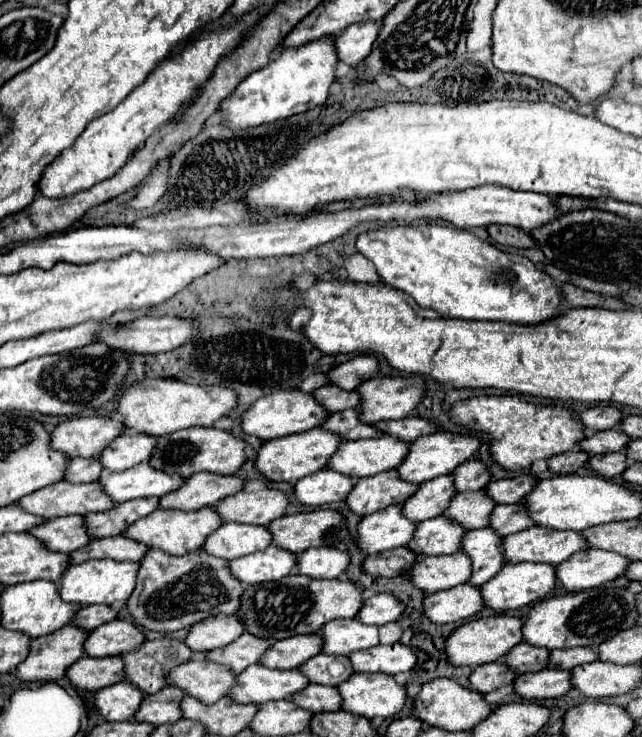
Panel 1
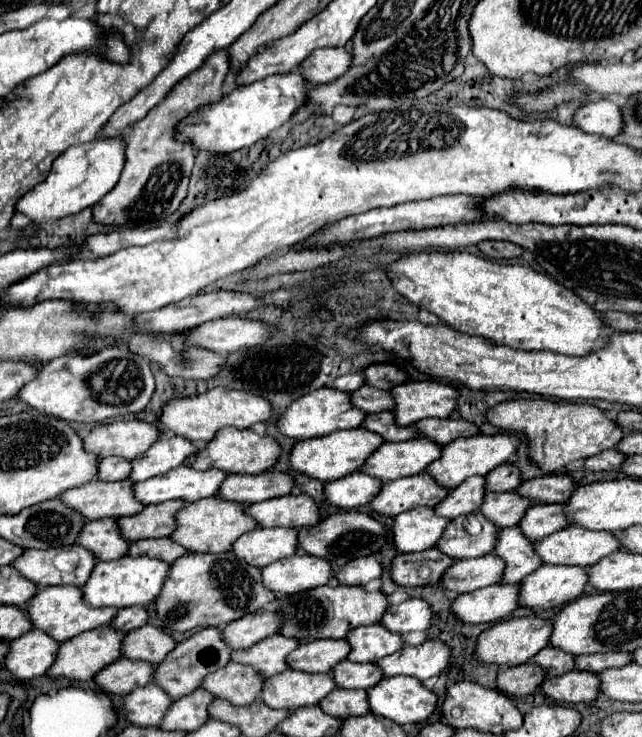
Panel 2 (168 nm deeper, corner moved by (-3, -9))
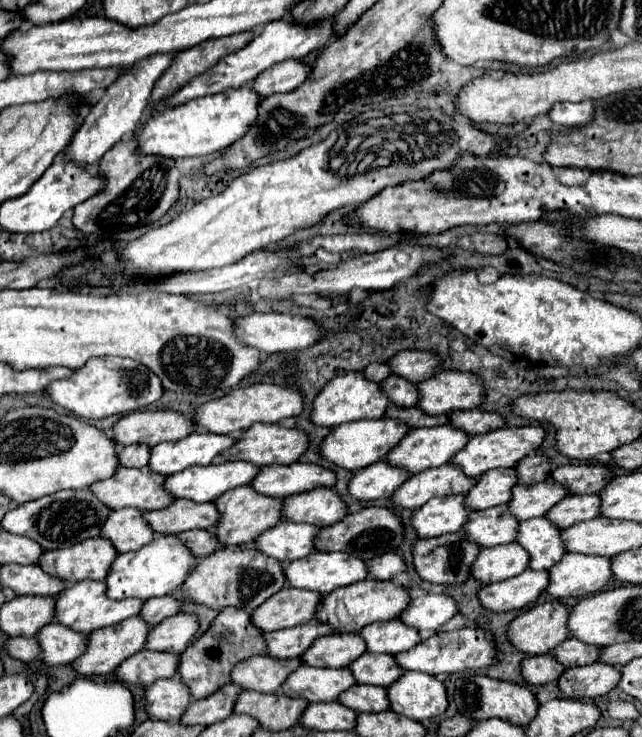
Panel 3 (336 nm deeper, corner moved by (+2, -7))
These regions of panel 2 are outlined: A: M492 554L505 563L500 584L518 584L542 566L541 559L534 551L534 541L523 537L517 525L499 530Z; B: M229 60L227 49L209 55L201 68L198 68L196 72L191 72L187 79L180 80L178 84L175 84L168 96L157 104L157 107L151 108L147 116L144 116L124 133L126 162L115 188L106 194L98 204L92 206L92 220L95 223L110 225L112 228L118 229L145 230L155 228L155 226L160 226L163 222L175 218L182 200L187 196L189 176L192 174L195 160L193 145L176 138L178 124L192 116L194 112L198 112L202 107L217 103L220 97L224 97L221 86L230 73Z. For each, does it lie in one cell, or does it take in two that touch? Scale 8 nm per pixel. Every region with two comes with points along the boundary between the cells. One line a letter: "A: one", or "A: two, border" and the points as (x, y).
A: one
B: one

